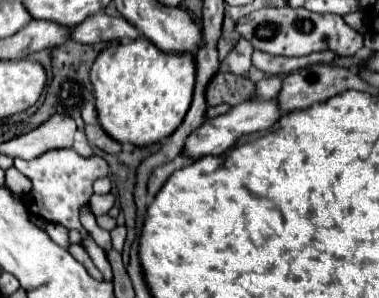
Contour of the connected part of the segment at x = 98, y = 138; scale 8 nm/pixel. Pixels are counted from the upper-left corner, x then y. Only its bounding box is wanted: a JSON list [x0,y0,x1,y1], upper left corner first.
[84,125,122,155]

